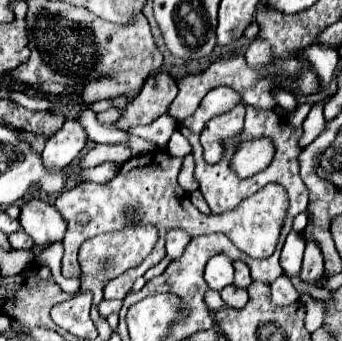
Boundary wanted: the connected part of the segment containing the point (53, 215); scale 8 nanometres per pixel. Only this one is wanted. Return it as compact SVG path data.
M32 198L20 208L18 222L38 246L48 246L52 242L58 242L66 234L64 218L52 204L40 198Z

